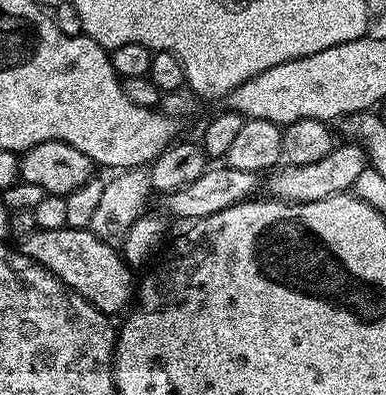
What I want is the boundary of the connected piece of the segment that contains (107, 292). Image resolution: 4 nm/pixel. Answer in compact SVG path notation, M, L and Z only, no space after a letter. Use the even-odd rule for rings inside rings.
M84 227L34 230L20 240L19 250L22 255L31 257L31 261L46 267L50 275L59 277L59 281L66 283L104 315L120 316L134 302L134 268L125 262L118 248L99 241L99 237L95 237L91 230Z

